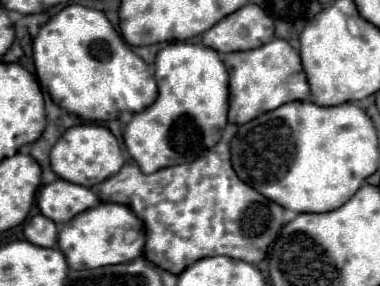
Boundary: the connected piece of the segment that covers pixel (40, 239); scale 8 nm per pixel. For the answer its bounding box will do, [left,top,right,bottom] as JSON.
[23,215,57,247]

